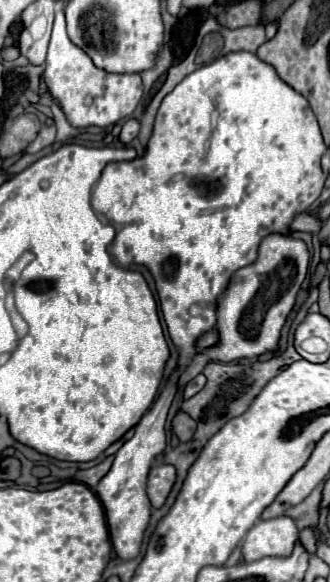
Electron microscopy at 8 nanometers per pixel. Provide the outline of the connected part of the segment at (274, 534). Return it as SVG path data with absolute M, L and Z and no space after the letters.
M279 516L273 520L261 520L255 524L241 546L245 562L253 562L265 556L291 556L299 530L289 516Z

